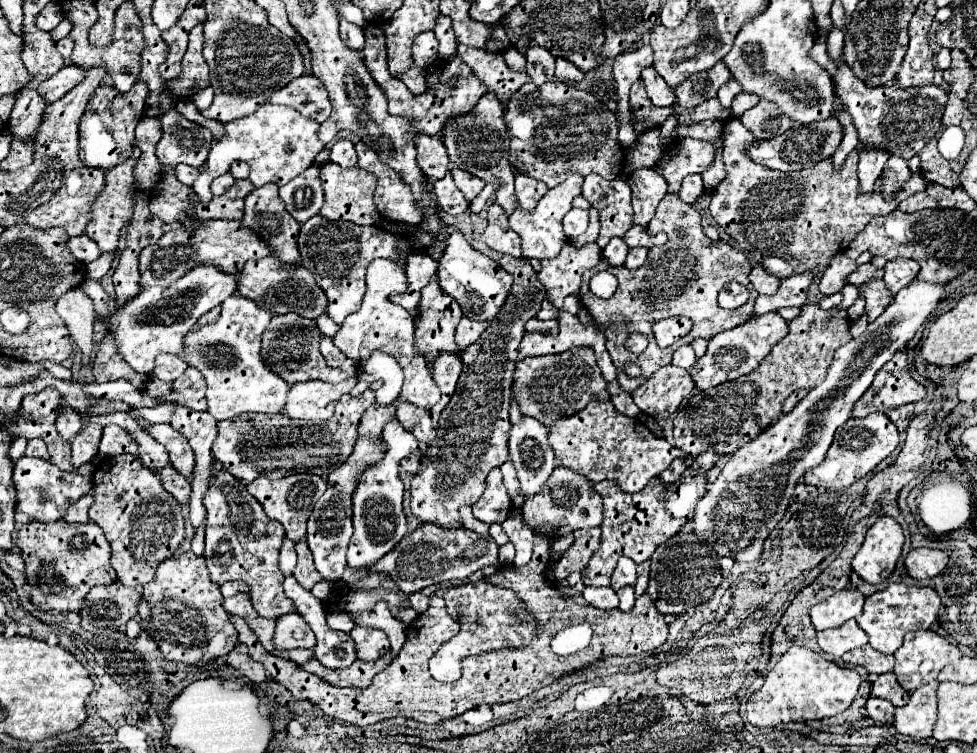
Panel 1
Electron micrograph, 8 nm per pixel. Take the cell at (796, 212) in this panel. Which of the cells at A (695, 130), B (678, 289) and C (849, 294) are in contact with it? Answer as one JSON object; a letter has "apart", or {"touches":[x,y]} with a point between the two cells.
{"A":{"touches":[722,131]},"B":{"touches":[744,254]},"C":"apart"}

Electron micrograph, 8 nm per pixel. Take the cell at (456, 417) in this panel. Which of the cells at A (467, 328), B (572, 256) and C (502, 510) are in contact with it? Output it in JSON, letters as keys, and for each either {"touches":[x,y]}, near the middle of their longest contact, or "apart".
{"A":{"touches":[477,340]},"B":{"touches":[542,285]},"C":{"touches":[485,484]}}

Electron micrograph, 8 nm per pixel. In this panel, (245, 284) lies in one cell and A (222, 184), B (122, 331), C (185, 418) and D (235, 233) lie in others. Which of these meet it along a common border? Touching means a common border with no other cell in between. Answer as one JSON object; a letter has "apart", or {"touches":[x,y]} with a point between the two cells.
{"A":"apart","B":{"touches":[237,282]},"C":"apart","D":{"touches":[253,259]}}

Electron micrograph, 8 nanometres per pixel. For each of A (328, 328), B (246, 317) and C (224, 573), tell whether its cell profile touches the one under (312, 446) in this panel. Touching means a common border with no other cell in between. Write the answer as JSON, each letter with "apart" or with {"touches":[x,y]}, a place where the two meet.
{"A":"apart","B":{"touches":[250,412]},"C":{"touches":[233,476]}}

